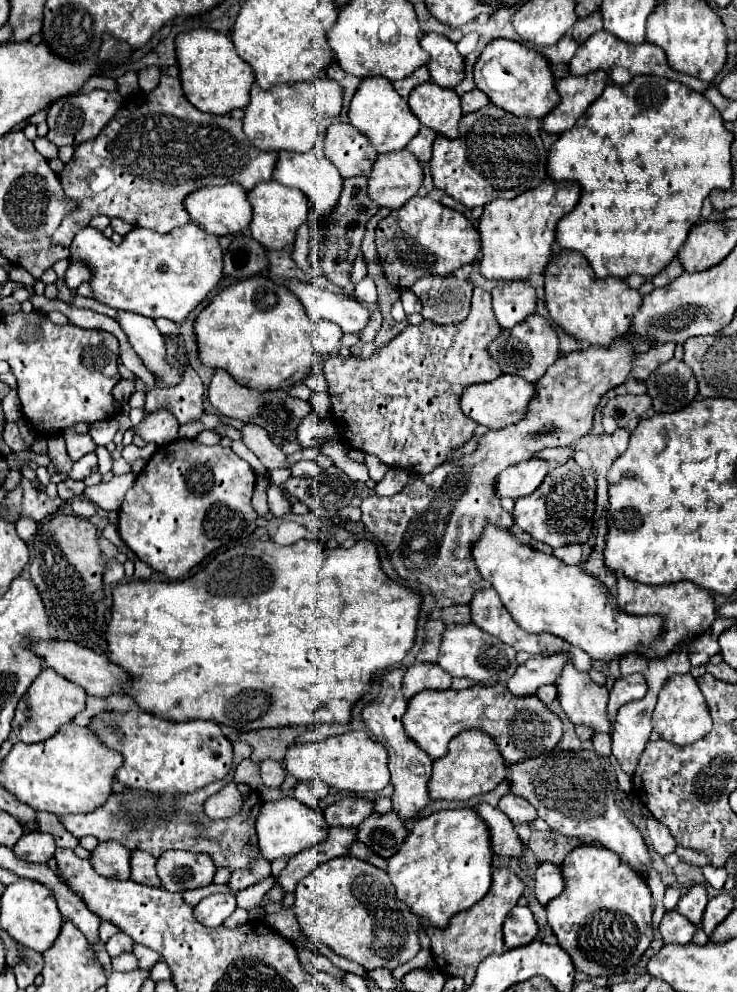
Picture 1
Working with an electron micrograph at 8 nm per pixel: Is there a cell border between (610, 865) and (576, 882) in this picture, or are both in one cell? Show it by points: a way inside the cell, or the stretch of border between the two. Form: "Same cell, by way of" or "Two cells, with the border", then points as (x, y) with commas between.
Same cell, by way of (598, 878)

